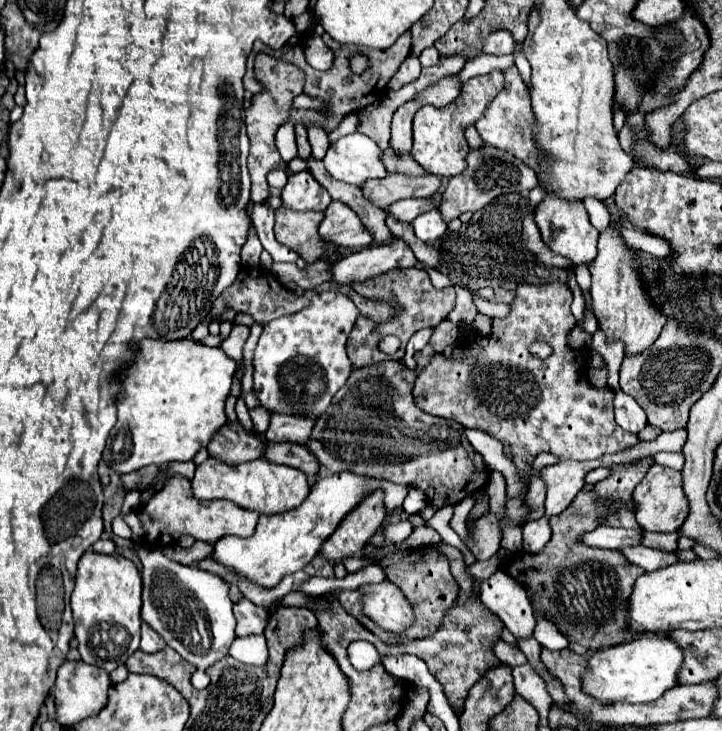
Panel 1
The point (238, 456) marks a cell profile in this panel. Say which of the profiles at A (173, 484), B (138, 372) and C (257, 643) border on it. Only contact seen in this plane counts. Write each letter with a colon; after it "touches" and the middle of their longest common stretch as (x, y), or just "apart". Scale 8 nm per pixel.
A: apart
B: touches (216, 434)
C: apart

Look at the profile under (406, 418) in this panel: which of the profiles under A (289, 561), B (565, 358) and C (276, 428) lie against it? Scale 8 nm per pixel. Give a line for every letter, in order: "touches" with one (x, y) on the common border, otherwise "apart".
A: touches (370, 477)
B: touches (424, 410)
C: touches (310, 433)

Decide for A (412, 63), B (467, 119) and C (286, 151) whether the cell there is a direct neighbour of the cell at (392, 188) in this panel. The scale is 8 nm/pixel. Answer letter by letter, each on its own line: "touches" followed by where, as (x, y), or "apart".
A: apart
B: touches (436, 175)
C: apart

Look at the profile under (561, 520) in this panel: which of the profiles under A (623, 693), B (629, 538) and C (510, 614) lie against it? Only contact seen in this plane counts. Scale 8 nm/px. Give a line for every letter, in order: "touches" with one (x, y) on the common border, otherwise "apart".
A: touches (613, 645)
B: touches (592, 546)
C: touches (518, 581)

